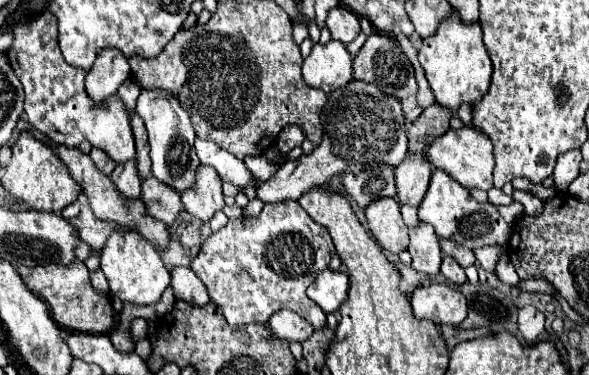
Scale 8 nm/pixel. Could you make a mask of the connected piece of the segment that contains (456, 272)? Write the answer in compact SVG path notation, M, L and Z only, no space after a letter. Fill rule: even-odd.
M448 256L442 260L442 274L446 276L446 280L450 280L456 286L462 286L468 280L466 274L464 274L464 268L460 264L456 264L456 260L452 260Z

